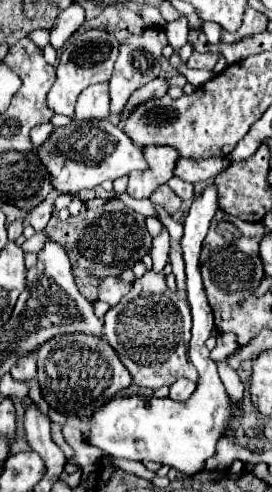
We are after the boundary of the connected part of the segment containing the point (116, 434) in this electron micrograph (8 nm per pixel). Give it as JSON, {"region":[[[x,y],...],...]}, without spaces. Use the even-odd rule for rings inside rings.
{"region":[[[207,186],[203,194],[193,200],[193,206],[183,224],[185,232],[181,240],[185,272],[187,272],[187,302],[191,306],[191,316],[193,316],[189,358],[199,368],[197,390],[185,402],[171,400],[169,396],[167,398],[123,396],[105,404],[91,418],[91,432],[87,434],[87,442],[101,448],[103,454],[107,456],[127,458],[127,460],[153,460],[163,466],[171,466],[187,476],[193,476],[205,468],[205,462],[211,456],[215,456],[217,440],[223,434],[227,434],[227,426],[231,426],[233,420],[243,418],[243,410],[239,402],[235,402],[225,392],[223,382],[219,380],[219,374],[217,374],[217,366],[209,358],[209,350],[205,348],[205,340],[213,330],[213,316],[211,316],[207,298],[203,298],[203,282],[199,276],[199,250],[217,210],[219,206],[217,206],[215,186]]]}

